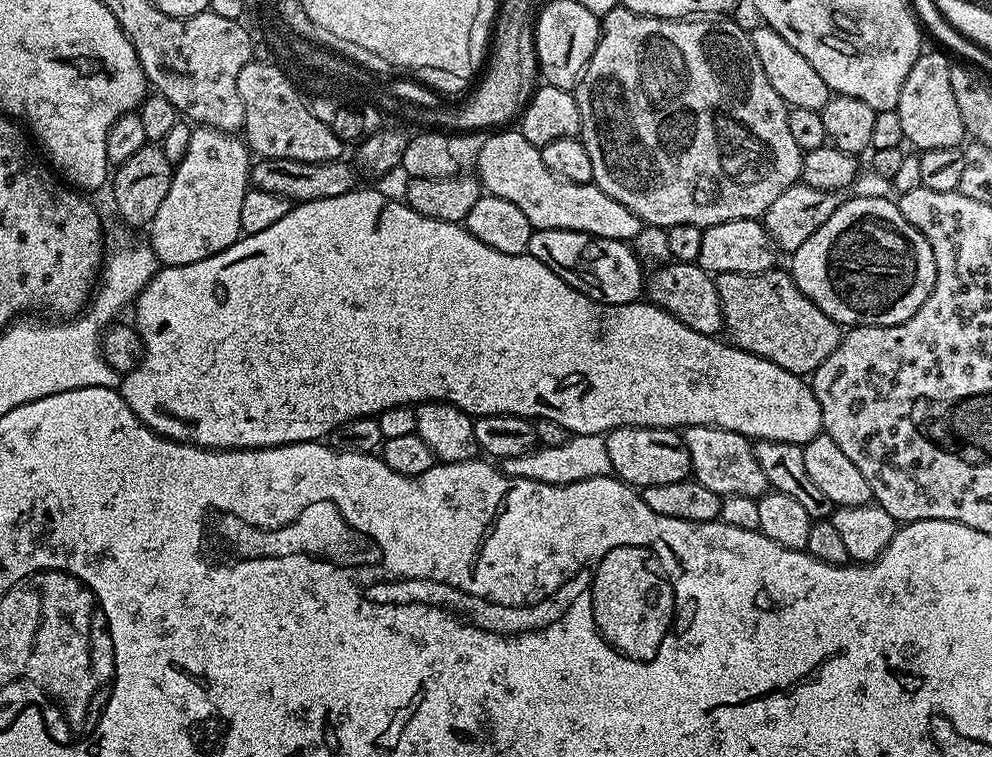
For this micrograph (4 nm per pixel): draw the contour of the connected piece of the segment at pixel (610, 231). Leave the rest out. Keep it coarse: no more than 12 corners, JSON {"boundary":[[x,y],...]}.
{"boundary":[[518,130],[485,135],[474,172],[533,229],[625,242],[642,222],[597,184],[560,179]]}

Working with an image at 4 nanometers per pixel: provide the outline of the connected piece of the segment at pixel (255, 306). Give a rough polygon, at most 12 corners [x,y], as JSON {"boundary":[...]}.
{"boundary":[[357,187],[164,266],[198,448],[400,405],[801,446],[801,377]]}

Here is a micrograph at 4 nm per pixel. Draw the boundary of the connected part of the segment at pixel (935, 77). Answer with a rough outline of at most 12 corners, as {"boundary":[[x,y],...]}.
{"boundary":[[921,51],[898,94],[902,134],[920,152],[960,148],[949,57]]}

